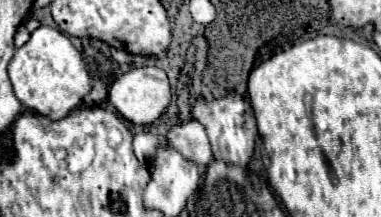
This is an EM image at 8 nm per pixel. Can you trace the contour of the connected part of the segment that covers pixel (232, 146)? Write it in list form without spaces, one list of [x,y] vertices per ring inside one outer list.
[[[230,91],[228,95],[220,99],[212,99],[212,101],[204,97],[192,97],[190,105],[192,105],[192,119],[200,121],[208,133],[214,159],[222,159],[228,165],[246,167],[250,159],[254,157],[254,147],[256,147],[256,137],[258,137],[250,101],[244,95],[236,95],[236,91]]]

